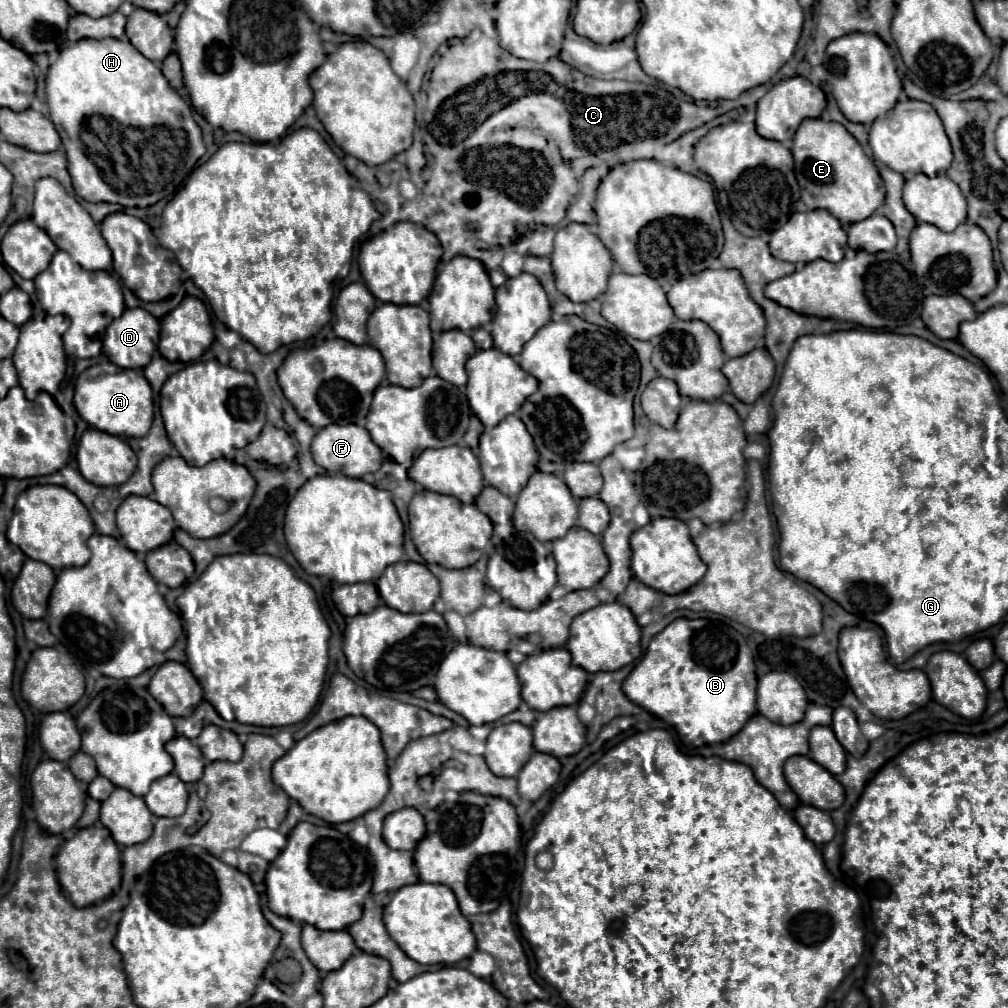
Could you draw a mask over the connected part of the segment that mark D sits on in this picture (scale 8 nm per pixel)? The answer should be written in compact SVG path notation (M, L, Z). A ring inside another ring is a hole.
M127 308L111 326L107 328L103 340L103 352L119 368L145 368L151 362L153 352L159 342L159 322L143 308Z

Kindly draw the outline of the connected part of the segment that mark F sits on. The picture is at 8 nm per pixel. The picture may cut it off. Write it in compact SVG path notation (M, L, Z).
M331 424L321 428L313 438L311 454L313 460L327 472L343 472L349 478L361 478L367 472L377 472L383 462L383 452L379 450L379 446L371 440L369 432L357 424L347 424L347 426Z

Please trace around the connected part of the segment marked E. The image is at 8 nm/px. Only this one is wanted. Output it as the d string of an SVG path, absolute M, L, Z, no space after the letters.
M821 118L803 122L793 138L791 152L801 186L801 200L809 210L825 208L841 224L853 224L871 216L885 200L885 186L879 170L863 152L861 144L839 122L825 122Z

